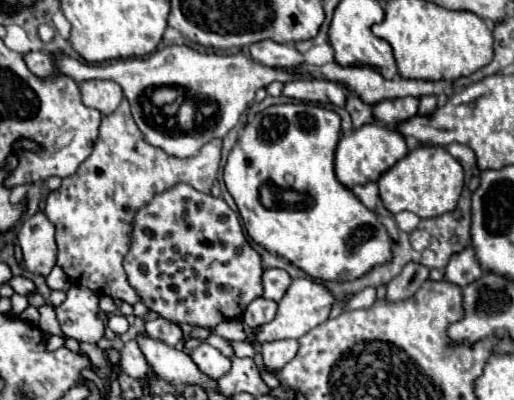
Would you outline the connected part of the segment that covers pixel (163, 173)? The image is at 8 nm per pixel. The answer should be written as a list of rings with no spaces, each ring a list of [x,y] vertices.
[[[123,99],[117,111],[101,119],[93,153],[79,165],[75,175],[65,177],[61,187],[47,197],[45,215],[57,229],[57,265],[77,285],[121,299],[129,305],[139,303],[141,297],[129,285],[123,269],[123,259],[131,247],[135,213],[157,193],[163,193],[177,183],[187,183],[201,193],[211,193],[211,187],[217,181],[221,147],[223,139],[213,139],[205,143],[195,157],[171,157],[145,141],[141,129],[133,121],[127,99]]]

